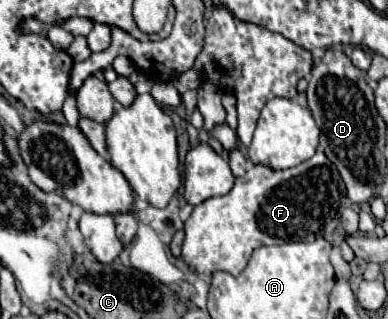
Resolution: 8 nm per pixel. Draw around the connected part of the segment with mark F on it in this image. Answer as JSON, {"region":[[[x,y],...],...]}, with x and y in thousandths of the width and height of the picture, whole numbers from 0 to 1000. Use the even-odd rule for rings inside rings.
{"region":[[[827,473],[735,536],[652,517],[626,555],[606,561],[606,586],[585,611],[544,618],[497,649],[492,680],[477,693],[466,812],[513,862],[549,862],[554,850],[616,862],[652,781],[745,755],[812,755],[848,699],[874,687],[884,649],[884,567]]]}

